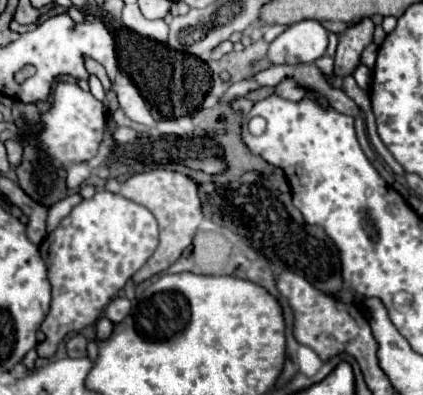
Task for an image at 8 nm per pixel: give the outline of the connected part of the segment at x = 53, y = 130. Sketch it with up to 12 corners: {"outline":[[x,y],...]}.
{"outline":[[57,83],[41,143],[55,165],[89,161],[105,109],[79,85]]}

